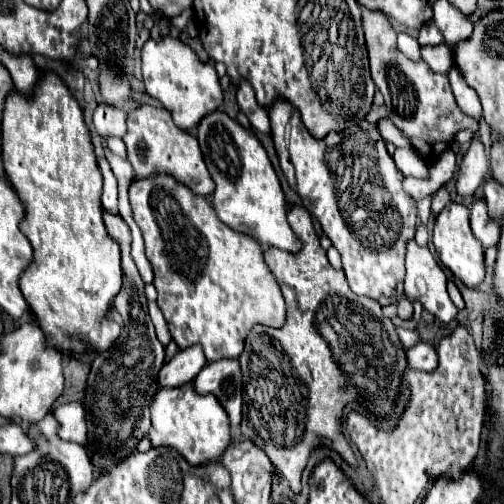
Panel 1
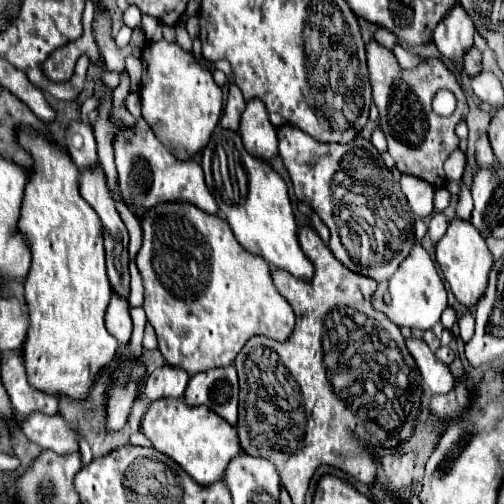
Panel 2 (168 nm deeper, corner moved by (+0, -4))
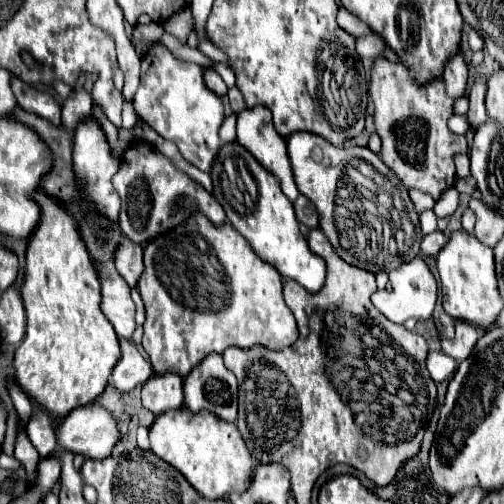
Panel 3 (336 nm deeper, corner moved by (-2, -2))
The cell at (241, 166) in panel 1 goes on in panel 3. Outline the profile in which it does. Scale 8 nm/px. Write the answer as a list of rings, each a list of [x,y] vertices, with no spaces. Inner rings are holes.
[[[238,143],[222,145],[210,177],[214,183],[214,199],[222,205],[228,221],[238,233],[248,239],[256,255],[274,265],[284,279],[300,283],[308,293],[320,291],[326,279],[326,261],[308,249],[292,201],[282,193],[280,181]]]

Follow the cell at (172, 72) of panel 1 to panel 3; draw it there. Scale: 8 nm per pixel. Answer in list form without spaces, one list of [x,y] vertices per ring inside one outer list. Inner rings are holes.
[[[154,47],[142,57],[142,75],[134,95],[134,109],[148,127],[172,141],[190,165],[210,173],[214,157],[222,147],[218,129],[224,121],[224,107],[220,97],[204,85],[200,65],[178,59],[166,47]]]

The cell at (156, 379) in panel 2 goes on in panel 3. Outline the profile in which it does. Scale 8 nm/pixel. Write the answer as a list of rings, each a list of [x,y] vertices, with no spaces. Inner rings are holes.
[[[176,373],[154,375],[142,387],[142,403],[154,415],[162,415],[166,411],[180,409],[184,405],[182,377],[178,377]]]

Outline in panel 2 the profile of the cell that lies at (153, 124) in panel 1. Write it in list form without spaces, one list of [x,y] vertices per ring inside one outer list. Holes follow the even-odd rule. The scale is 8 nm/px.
[[[138,119],[134,127],[126,127],[114,137],[116,167],[120,175],[120,189],[130,211],[140,217],[152,205],[160,201],[188,201],[208,213],[216,213],[216,201],[204,183],[202,167],[196,159],[178,159],[152,131],[152,127]]]

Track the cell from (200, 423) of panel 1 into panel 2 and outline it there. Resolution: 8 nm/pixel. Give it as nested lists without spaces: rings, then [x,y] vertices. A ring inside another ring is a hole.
[[[184,399],[152,401],[142,419],[140,431],[152,441],[152,447],[156,451],[172,457],[200,485],[212,485],[212,481],[220,481],[230,459],[234,459],[242,451],[236,427],[226,423],[210,407],[190,407]]]

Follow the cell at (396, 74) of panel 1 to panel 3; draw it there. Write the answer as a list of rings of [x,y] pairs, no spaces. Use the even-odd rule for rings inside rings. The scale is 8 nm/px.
[[[378,57],[372,67],[368,93],[374,101],[376,133],[382,139],[382,161],[398,175],[406,189],[420,189],[438,201],[446,189],[454,187],[454,155],[468,153],[466,137],[452,133],[446,125],[454,115],[454,101],[446,97],[442,81],[418,85],[400,61],[390,63]]]

